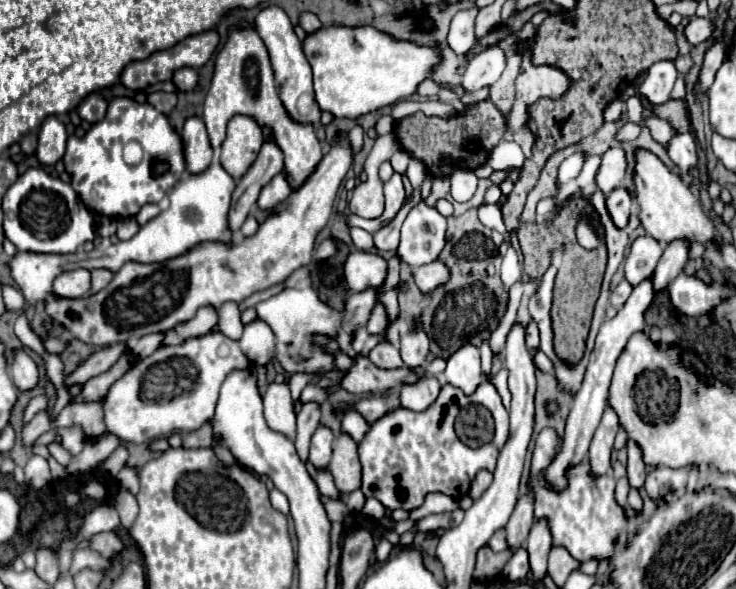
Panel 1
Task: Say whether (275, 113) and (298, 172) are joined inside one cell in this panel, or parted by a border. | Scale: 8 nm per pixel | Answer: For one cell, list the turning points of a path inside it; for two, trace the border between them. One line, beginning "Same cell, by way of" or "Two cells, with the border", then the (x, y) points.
Same cell, by way of (293, 135), (296, 169)

